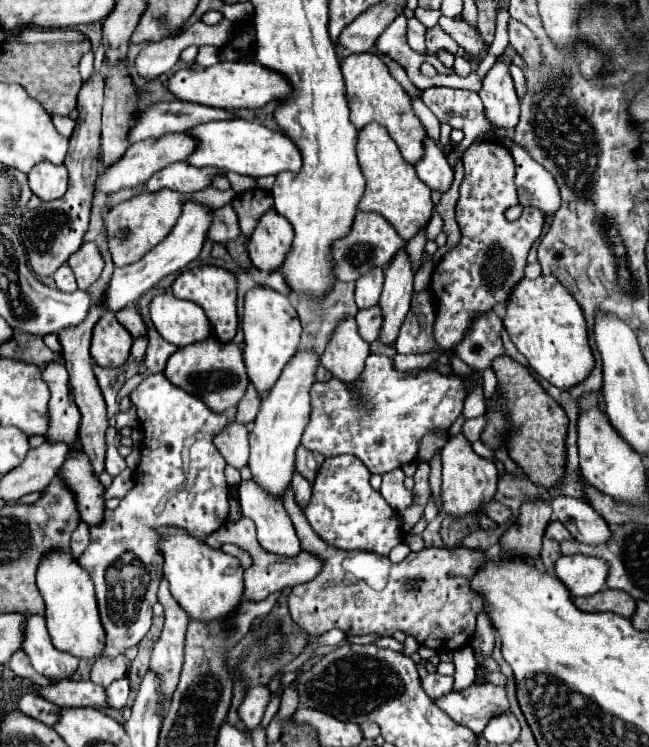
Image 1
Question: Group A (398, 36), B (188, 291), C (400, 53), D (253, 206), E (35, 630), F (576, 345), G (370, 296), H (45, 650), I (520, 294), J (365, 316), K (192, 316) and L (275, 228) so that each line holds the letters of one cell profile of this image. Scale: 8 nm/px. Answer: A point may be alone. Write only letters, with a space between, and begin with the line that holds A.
A C
B
D
E H
F I
G
J
K
L

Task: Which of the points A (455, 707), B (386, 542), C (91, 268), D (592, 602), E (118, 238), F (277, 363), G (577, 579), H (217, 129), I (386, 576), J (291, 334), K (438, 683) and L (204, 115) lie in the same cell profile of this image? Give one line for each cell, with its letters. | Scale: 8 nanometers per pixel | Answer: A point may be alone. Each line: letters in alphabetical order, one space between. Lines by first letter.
A
B
C
D
E
F J
G
H
I
K
L

